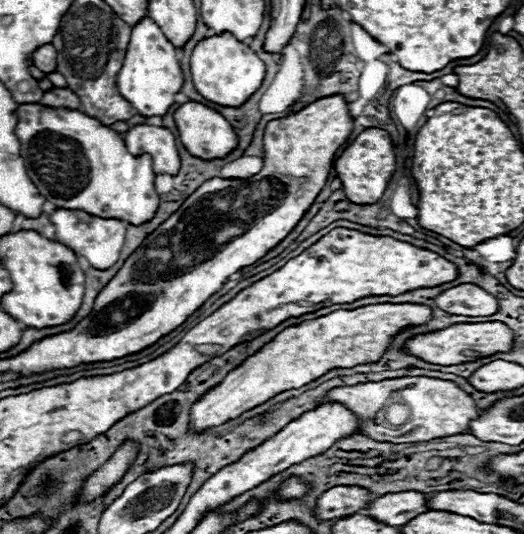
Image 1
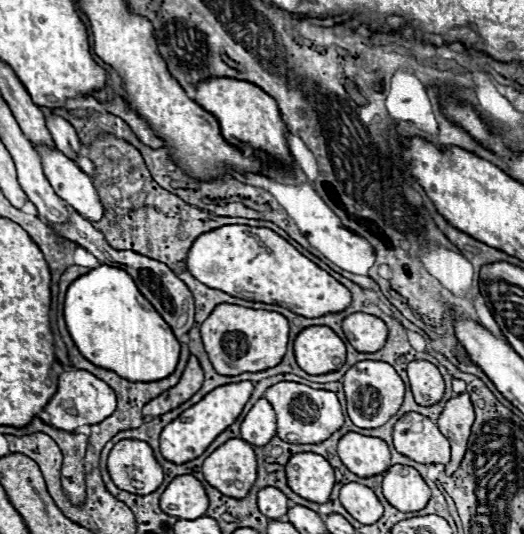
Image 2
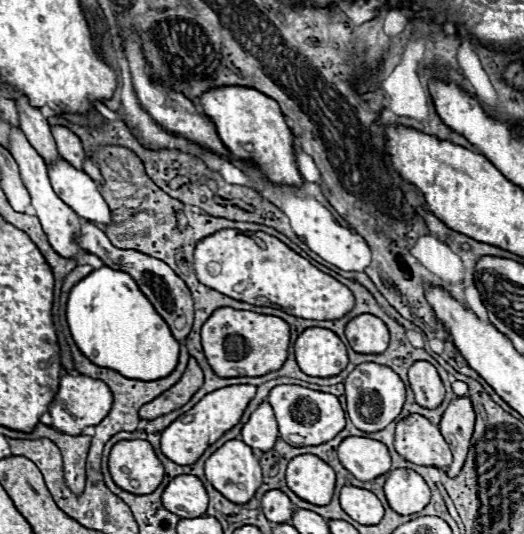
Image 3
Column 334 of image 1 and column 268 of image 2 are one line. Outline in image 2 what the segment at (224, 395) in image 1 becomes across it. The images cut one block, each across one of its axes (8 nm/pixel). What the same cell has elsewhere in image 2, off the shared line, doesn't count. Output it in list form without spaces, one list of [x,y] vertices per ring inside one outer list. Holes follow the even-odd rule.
[[[218,304],[200,330],[212,366],[224,376],[274,368],[282,362],[288,346],[288,320],[282,314],[236,304]]]

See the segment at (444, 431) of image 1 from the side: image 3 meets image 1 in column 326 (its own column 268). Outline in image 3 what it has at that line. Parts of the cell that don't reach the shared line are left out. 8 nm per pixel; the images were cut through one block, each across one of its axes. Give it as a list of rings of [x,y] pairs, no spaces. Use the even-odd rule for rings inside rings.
[[[294,384],[274,386],[268,394],[268,402],[274,408],[280,438],[292,446],[318,446],[332,440],[344,428],[344,410],[334,394],[310,390]]]

